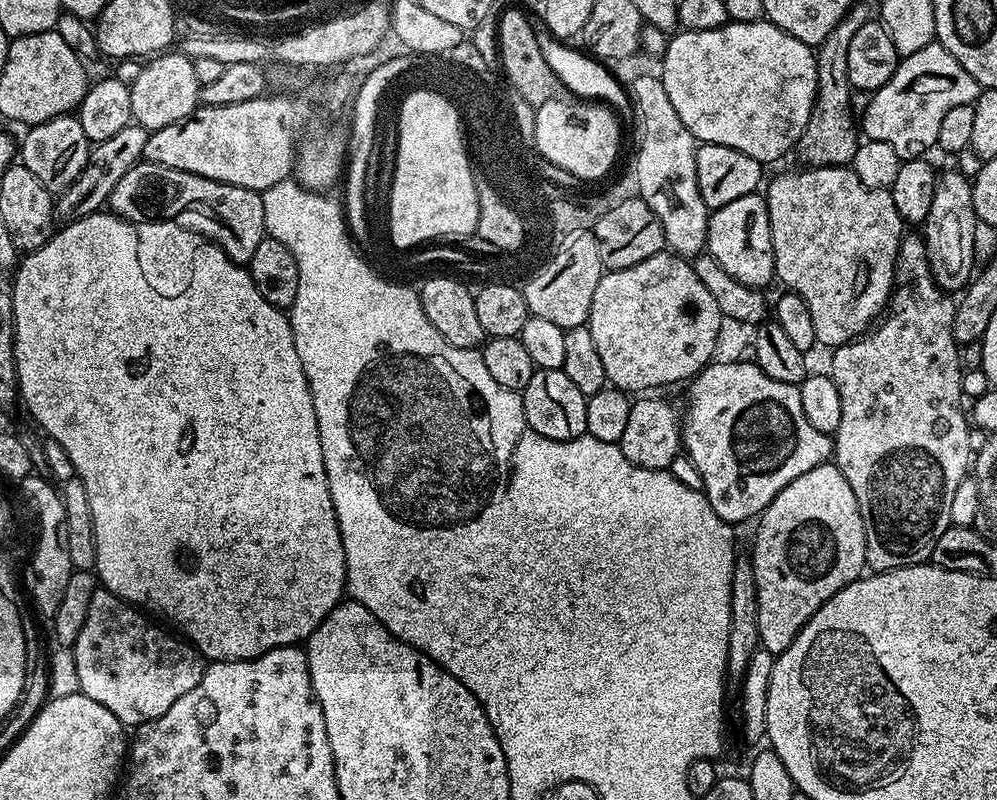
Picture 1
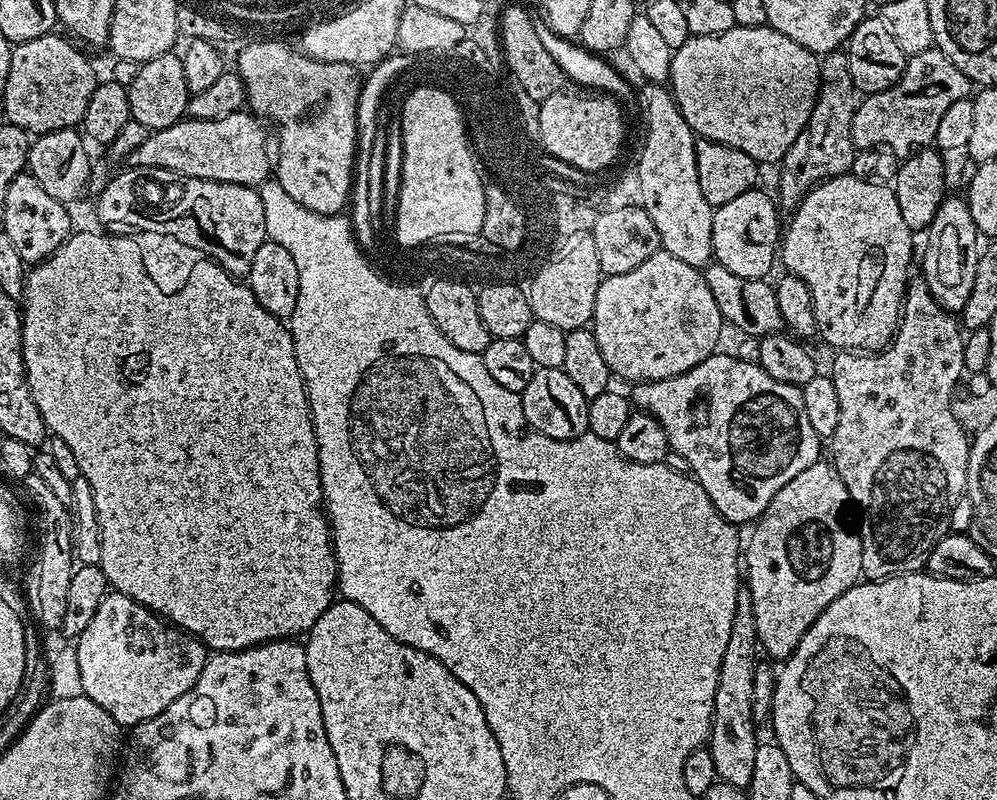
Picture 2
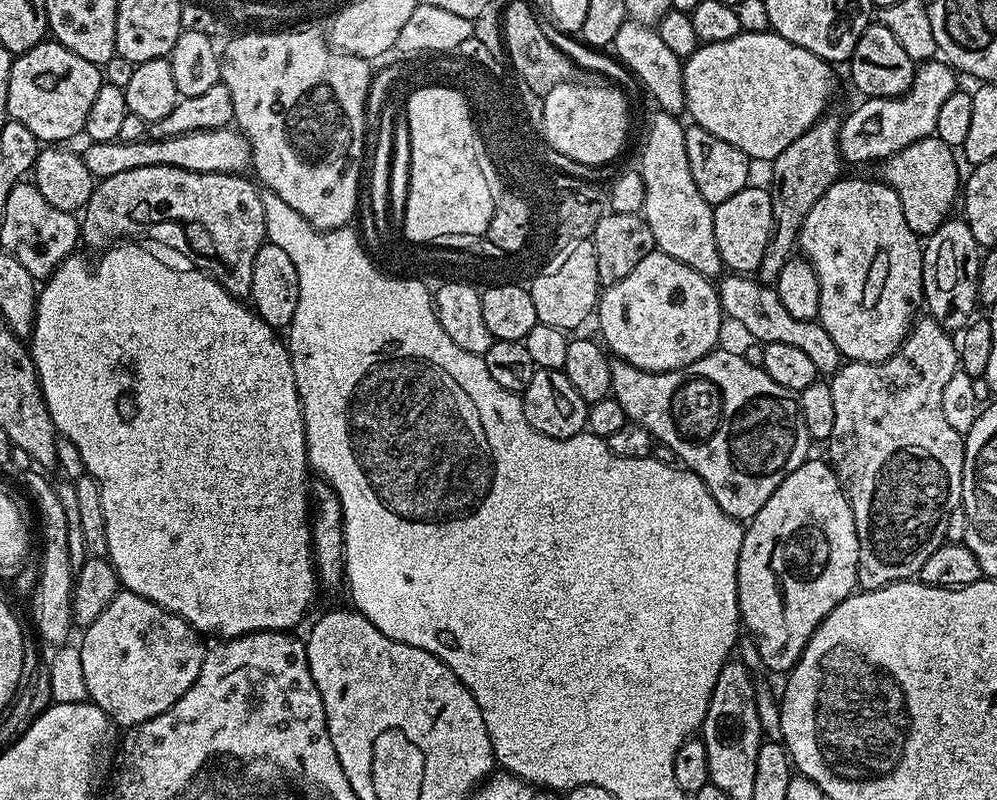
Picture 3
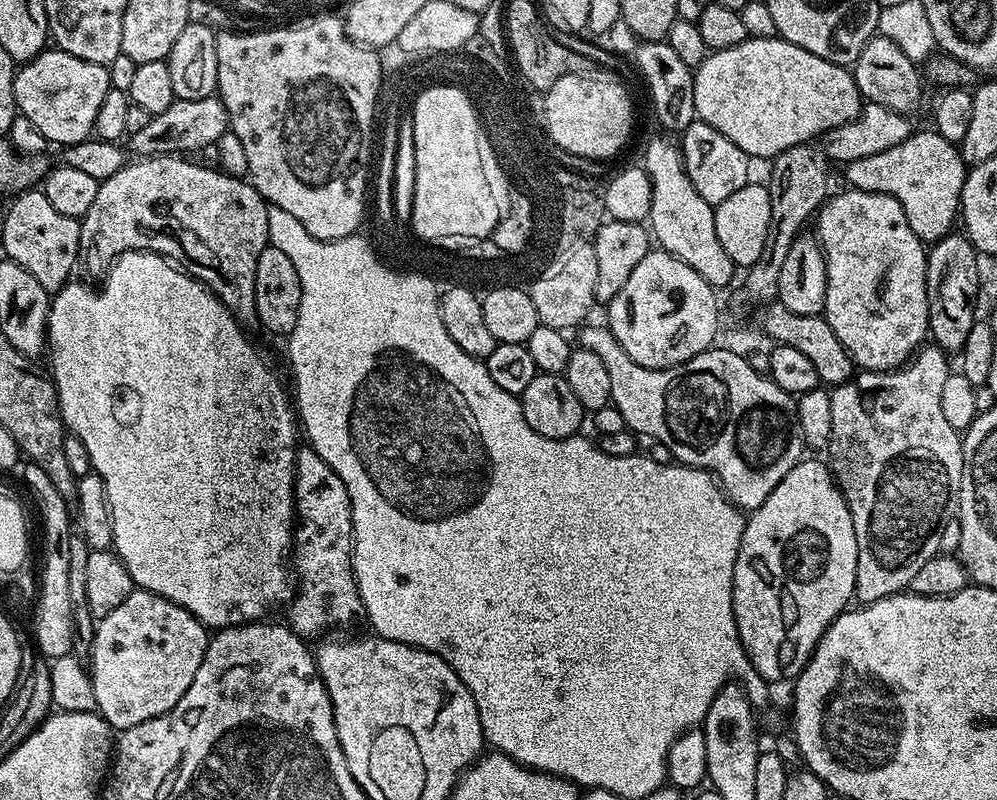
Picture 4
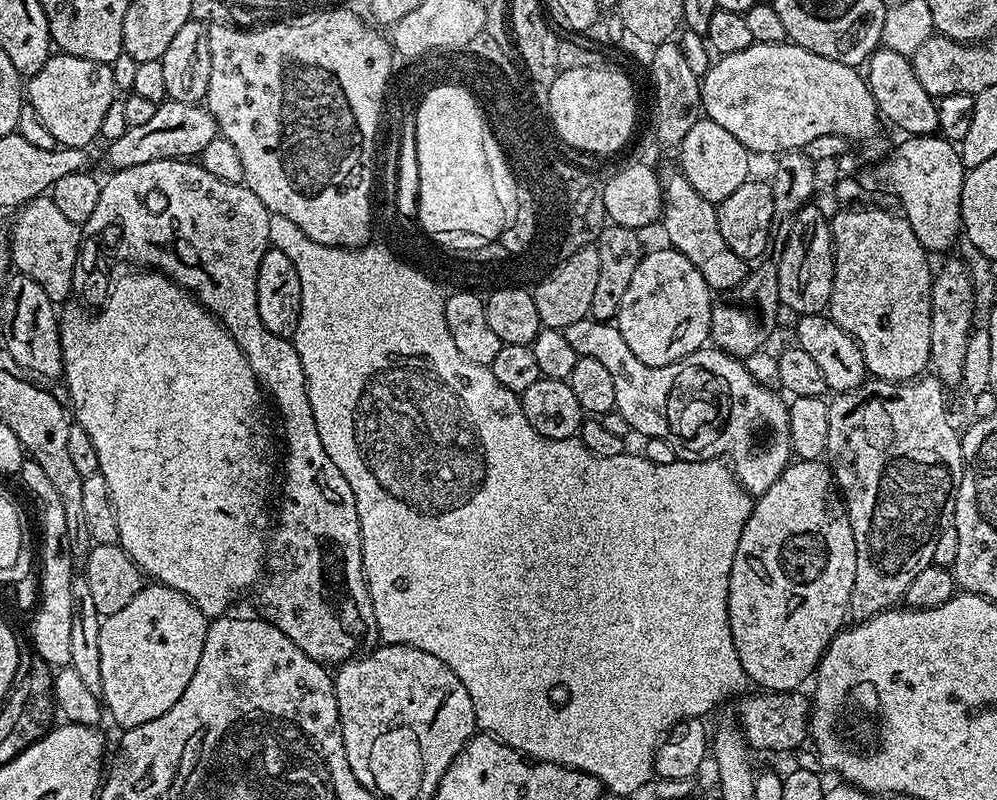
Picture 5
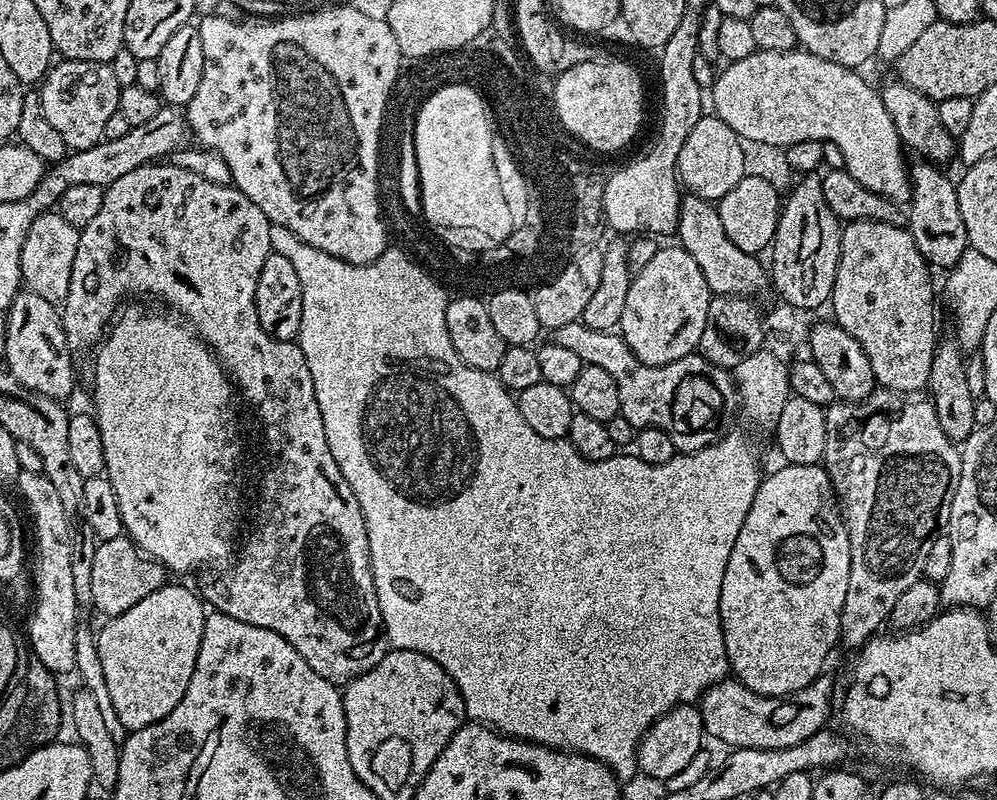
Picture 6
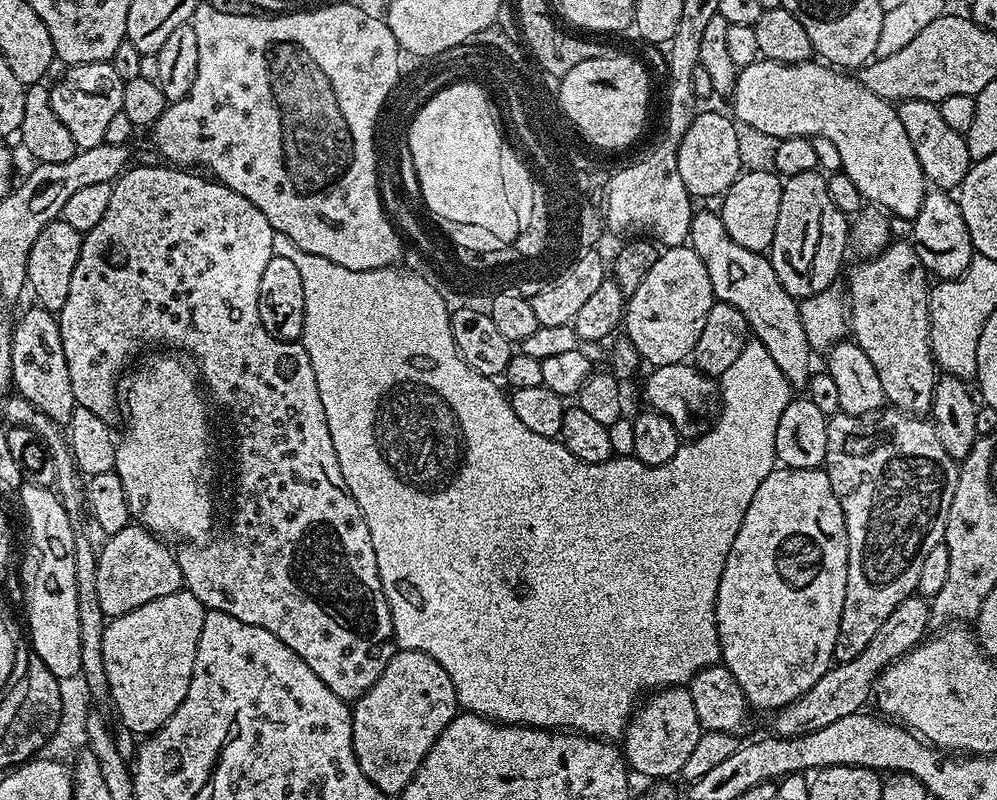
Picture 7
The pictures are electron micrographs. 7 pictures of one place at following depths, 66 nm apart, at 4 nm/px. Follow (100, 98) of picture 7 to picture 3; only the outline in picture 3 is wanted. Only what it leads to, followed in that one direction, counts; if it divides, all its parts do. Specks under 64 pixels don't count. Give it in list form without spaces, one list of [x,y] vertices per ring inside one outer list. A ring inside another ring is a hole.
[[[48,38],[34,45],[30,50],[19,53],[12,61],[10,70],[10,86],[8,87],[8,115],[11,119],[22,122],[30,134],[34,134],[41,142],[68,142],[71,136],[80,136],[86,126],[86,114],[90,114],[90,106],[102,83],[102,72],[97,65],[86,62],[86,58],[78,58],[74,50],[66,50],[66,46]]]

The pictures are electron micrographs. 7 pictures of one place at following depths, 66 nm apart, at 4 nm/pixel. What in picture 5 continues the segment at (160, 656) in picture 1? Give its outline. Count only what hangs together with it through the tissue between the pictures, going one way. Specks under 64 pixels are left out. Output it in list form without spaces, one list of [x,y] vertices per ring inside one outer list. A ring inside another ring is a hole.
[[[152,582],[134,594],[118,614],[105,616],[99,623],[100,633],[96,636],[96,656],[100,659],[98,692],[107,715],[109,712],[113,722],[121,724],[124,730],[162,718],[162,714],[182,698],[182,690],[190,686],[190,678],[194,678],[194,670],[198,670],[198,658],[202,658],[202,646],[206,646],[209,617],[194,606],[190,597],[165,584]]]

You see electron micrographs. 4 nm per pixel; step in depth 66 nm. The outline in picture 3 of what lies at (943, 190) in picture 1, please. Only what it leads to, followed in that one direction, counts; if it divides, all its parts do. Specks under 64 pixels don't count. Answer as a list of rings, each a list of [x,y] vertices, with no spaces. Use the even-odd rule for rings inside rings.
[[[949,218],[927,237],[923,249],[922,286],[927,315],[943,328],[965,329],[973,319],[972,311],[978,307],[981,245],[977,244],[974,234],[970,234],[967,220]]]

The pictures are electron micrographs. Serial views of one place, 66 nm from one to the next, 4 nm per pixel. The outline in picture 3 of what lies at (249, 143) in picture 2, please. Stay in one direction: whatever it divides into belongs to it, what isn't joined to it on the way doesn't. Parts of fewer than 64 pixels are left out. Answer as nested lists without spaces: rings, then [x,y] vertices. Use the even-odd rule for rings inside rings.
[[[232,126],[202,129],[164,139],[145,138],[125,142],[117,138],[101,144],[89,143],[87,147],[88,149],[83,149],[82,152],[86,170],[90,170],[90,174],[97,181],[114,178],[114,174],[122,174],[126,170],[138,170],[142,166],[174,166],[195,172],[244,174],[249,171],[252,163],[251,144],[248,143],[243,132]]]

